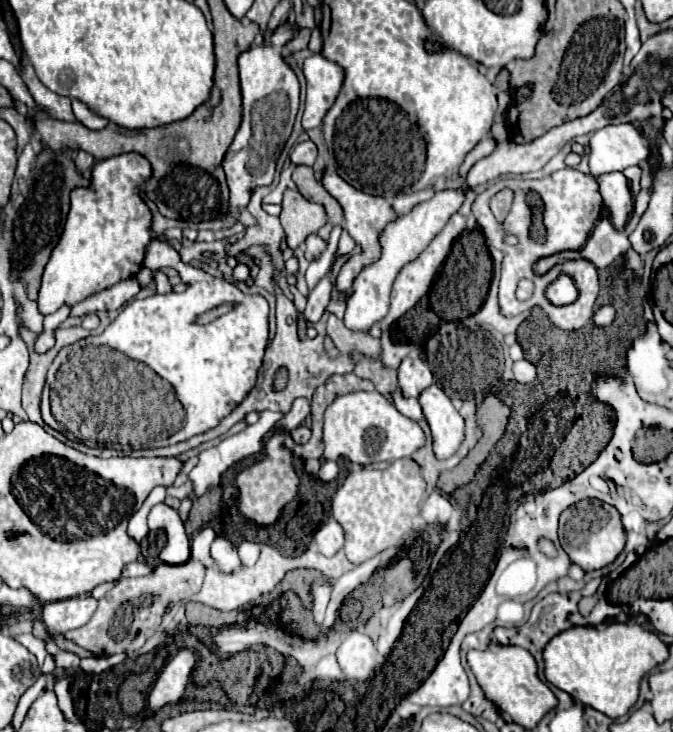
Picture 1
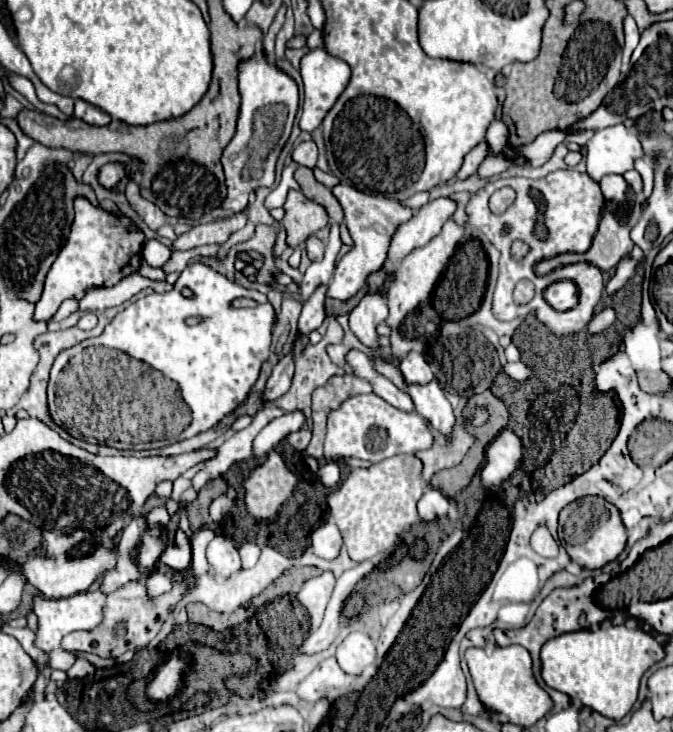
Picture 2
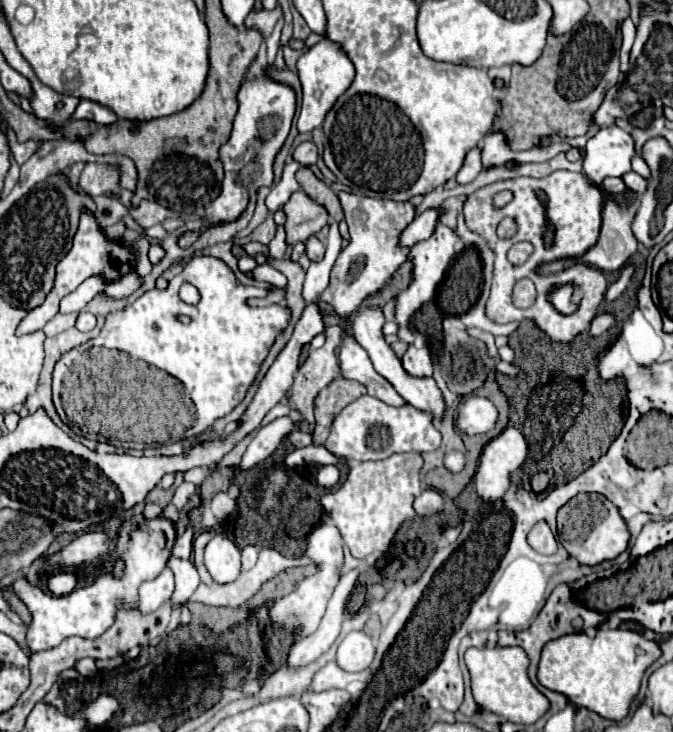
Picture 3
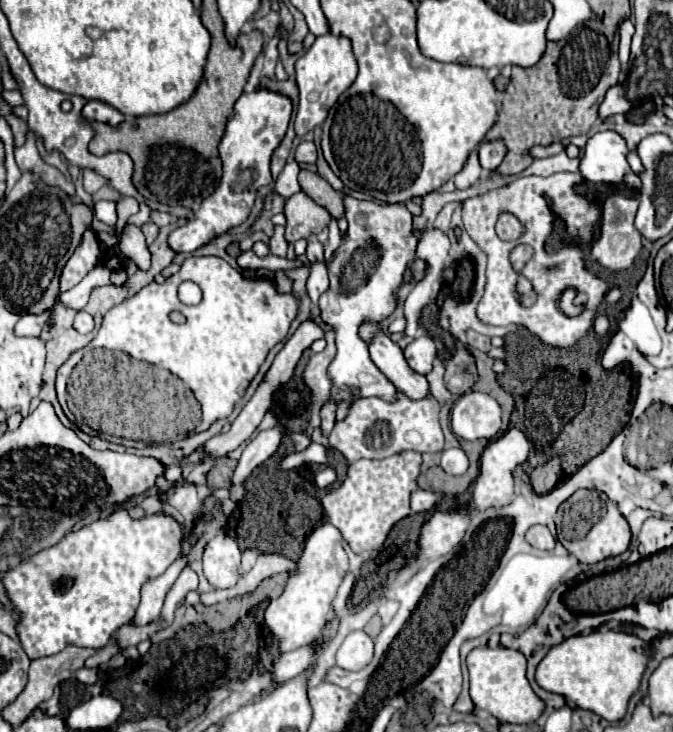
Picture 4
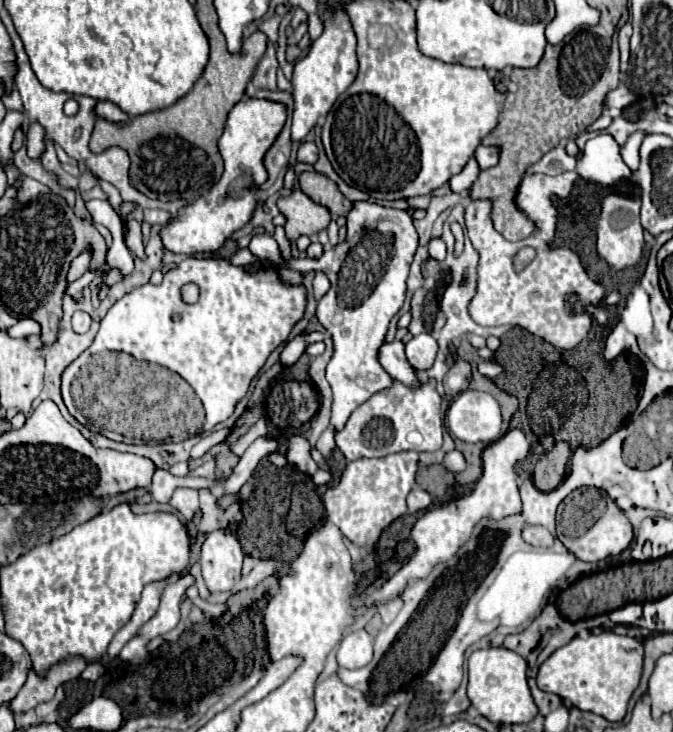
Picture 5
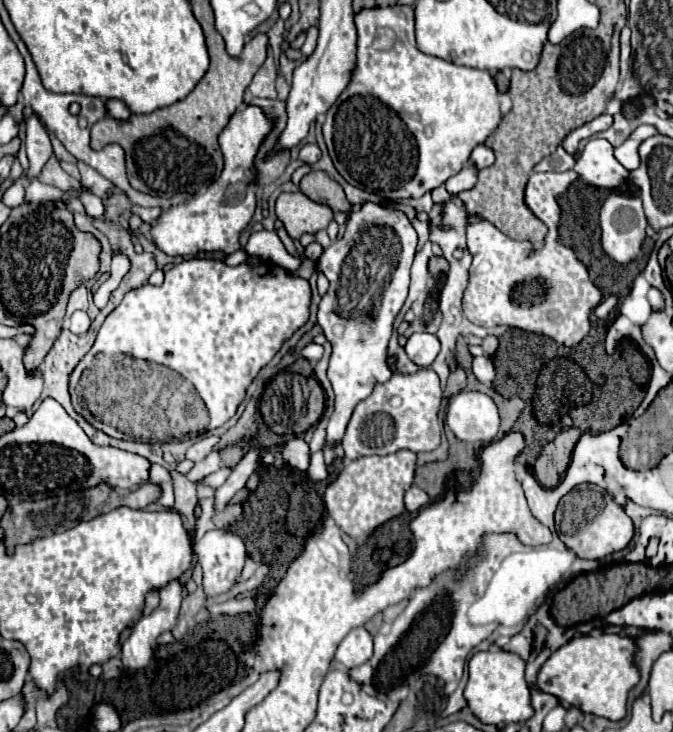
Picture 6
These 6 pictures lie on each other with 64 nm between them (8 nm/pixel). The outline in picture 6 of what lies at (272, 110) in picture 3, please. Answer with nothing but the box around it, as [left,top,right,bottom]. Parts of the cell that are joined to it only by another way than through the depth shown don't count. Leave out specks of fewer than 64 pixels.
[152,106,272,256]

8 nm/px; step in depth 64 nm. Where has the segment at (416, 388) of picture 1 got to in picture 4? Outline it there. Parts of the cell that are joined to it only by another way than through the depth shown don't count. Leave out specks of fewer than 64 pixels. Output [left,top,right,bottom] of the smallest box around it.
[404,336,436,374]

